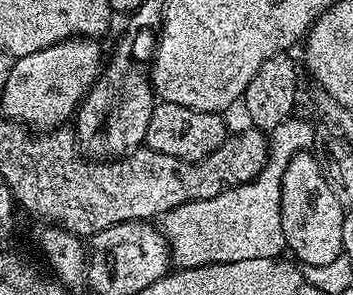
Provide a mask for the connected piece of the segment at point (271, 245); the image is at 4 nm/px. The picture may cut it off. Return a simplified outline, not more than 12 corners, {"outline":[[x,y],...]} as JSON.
{"outline":[[297,118],[271,133],[251,182],[184,203],[159,227],[178,268],[286,250],[283,173],[315,143]]}

